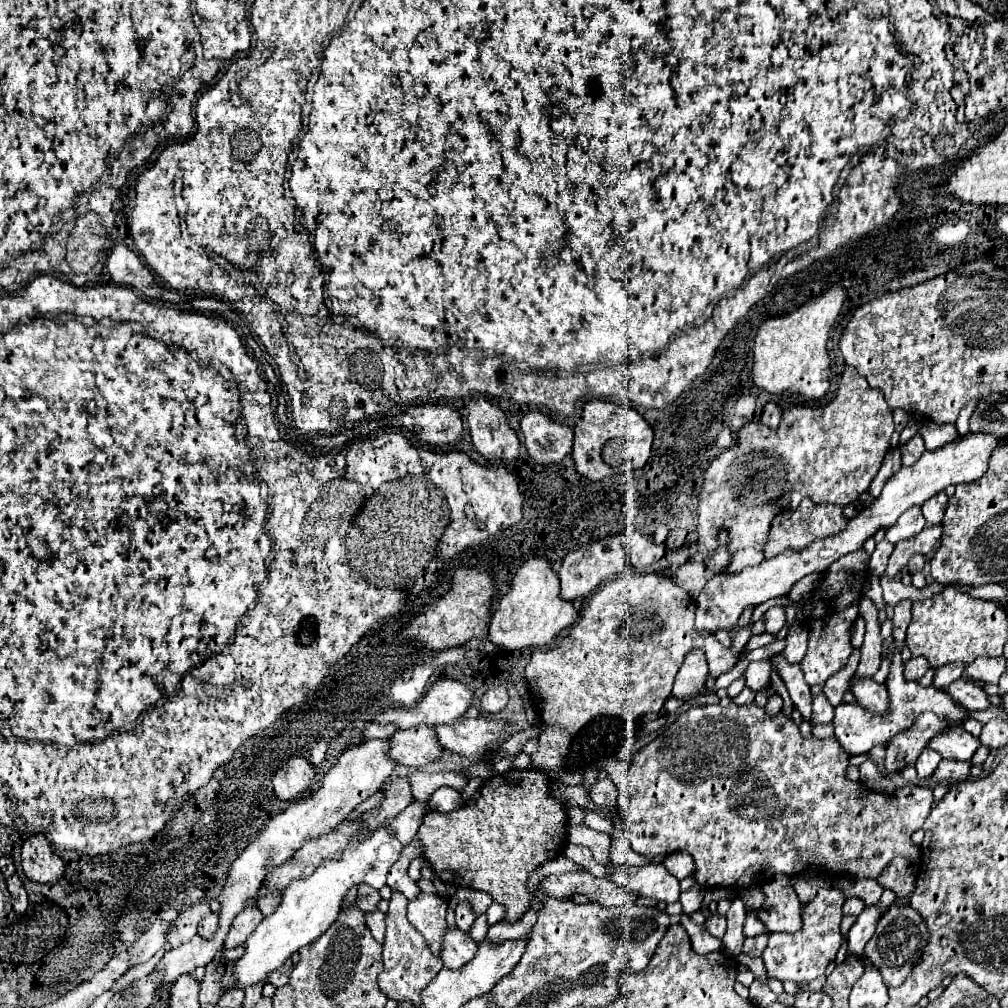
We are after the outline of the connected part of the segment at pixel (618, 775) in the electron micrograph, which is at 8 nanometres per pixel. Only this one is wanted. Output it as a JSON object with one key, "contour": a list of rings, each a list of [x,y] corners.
{"contour":[[[754,701],[748,703],[748,705],[730,703],[728,707],[720,707],[720,705],[690,707],[674,723],[670,723],[668,729],[664,729],[664,733],[660,733],[640,753],[636,753],[636,757],[628,765],[609,758],[602,763],[604,771],[608,773],[608,777],[614,781],[614,785],[618,789],[617,805],[620,807],[620,813],[622,813],[624,836],[630,841],[632,849],[638,855],[652,859],[656,855],[670,855],[670,853],[680,851],[680,849],[688,851],[696,861],[694,879],[696,879],[698,885],[702,885],[702,887],[732,887],[732,889],[752,887],[752,885],[756,885],[756,881],[762,881],[762,879],[772,877],[776,873],[792,875],[792,873],[800,873],[804,869],[840,869],[840,873],[844,873],[844,875],[876,879],[882,873],[882,869],[896,855],[904,855],[912,863],[916,863],[916,859],[920,857],[920,849],[912,843],[910,837],[912,837],[914,831],[918,831],[922,827],[924,819],[930,813],[930,807],[932,807],[932,801],[934,801],[932,789],[908,783],[908,785],[896,789],[890,795],[882,795],[882,793],[868,789],[862,781],[850,781],[846,777],[848,765],[850,765],[850,755],[844,751],[840,741],[836,741],[836,737],[830,737],[830,739],[810,737],[810,739],[806,739],[806,737],[802,737],[798,725],[792,721],[792,717],[786,717],[784,713],[768,715],[764,711],[764,707],[758,707]]]}

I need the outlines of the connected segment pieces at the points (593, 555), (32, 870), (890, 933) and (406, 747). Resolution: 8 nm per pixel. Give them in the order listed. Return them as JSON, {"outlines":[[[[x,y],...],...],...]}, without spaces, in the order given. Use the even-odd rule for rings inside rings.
{"outlines":[[[[624,531],[624,533],[618,533],[618,535],[610,535],[610,537],[604,537],[600,541],[594,541],[590,545],[584,545],[584,547],[578,547],[578,549],[570,551],[564,557],[562,567],[558,571],[560,581],[562,581],[562,597],[566,601],[582,599],[582,597],[590,595],[602,581],[610,579],[612,575],[622,573],[626,563],[628,563],[626,543],[634,543],[634,531]]],[[[32,835],[22,843],[22,869],[30,881],[56,883],[64,873],[64,863],[44,835]]],[[[892,905],[876,925],[874,937],[866,945],[866,957],[884,973],[884,983],[888,987],[898,987],[904,983],[908,973],[920,961],[920,953],[928,943],[928,929],[918,913],[910,905]]],[[[416,727],[416,729],[398,729],[390,737],[388,757],[398,765],[406,767],[424,767],[436,759],[440,759],[444,749],[436,745],[436,737],[432,737],[432,727]]]]}

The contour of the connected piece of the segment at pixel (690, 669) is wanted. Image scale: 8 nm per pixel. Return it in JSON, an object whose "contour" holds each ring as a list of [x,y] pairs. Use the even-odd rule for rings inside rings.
{"contour":[[[692,649],[676,675],[672,697],[690,699],[706,685],[706,675],[708,675],[708,663],[706,663],[704,651]]]}

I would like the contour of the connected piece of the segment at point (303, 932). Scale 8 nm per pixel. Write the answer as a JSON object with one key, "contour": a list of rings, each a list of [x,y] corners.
{"contour":[[[384,827],[358,829],[358,835],[354,835],[342,851],[342,857],[330,857],[322,861],[310,877],[294,879],[284,889],[282,905],[272,915],[264,917],[264,921],[246,941],[246,955],[232,965],[232,977],[236,977],[236,987],[246,989],[248,985],[254,985],[258,981],[266,983],[266,975],[270,971],[278,969],[300,947],[316,941],[336,921],[342,899],[354,885],[368,883],[374,889],[384,887],[388,869],[400,859],[400,853],[402,843],[388,835]]]}

